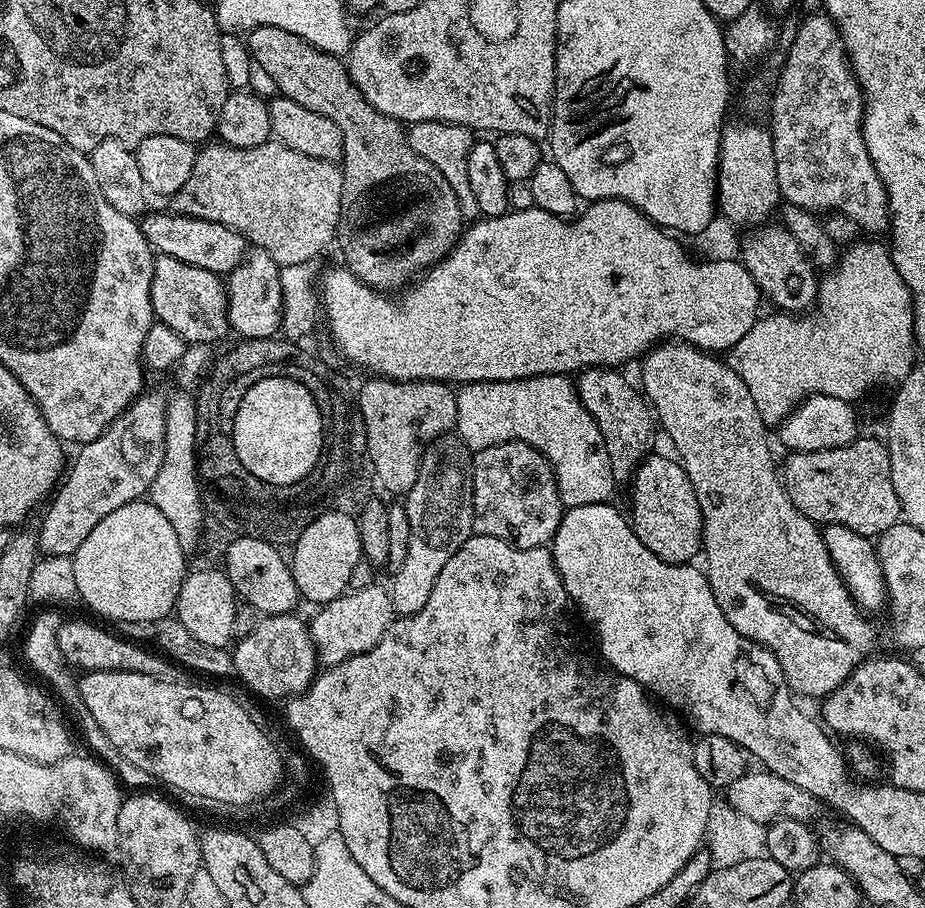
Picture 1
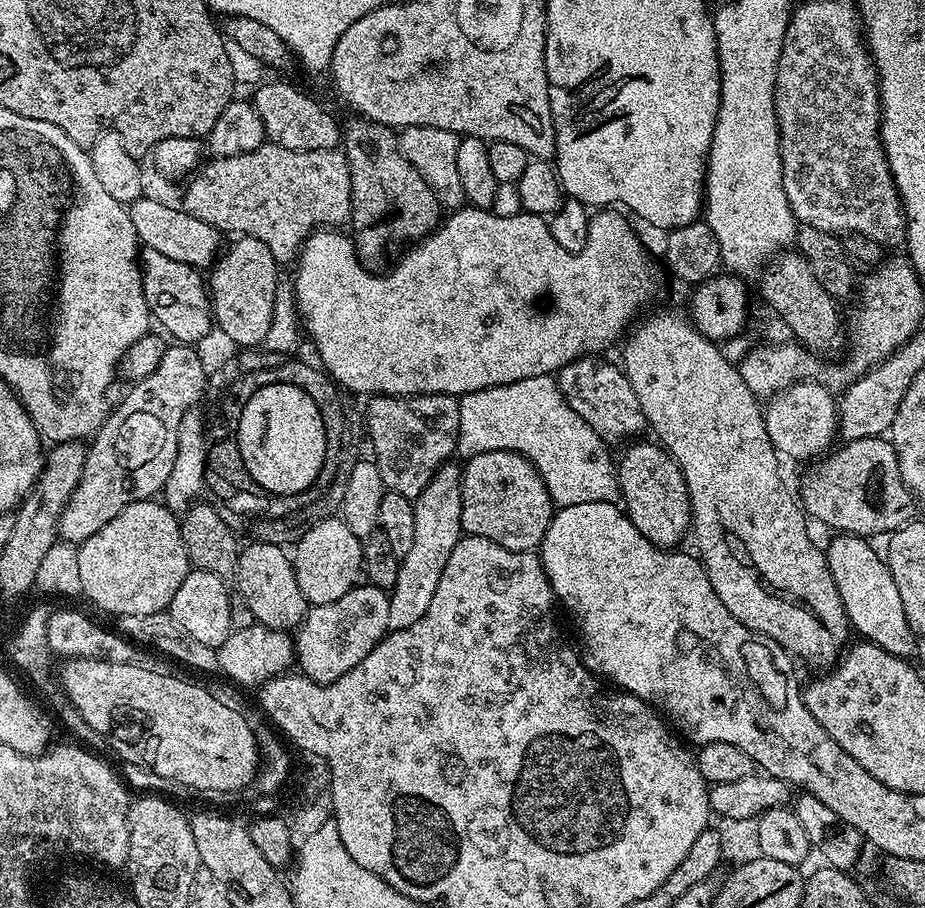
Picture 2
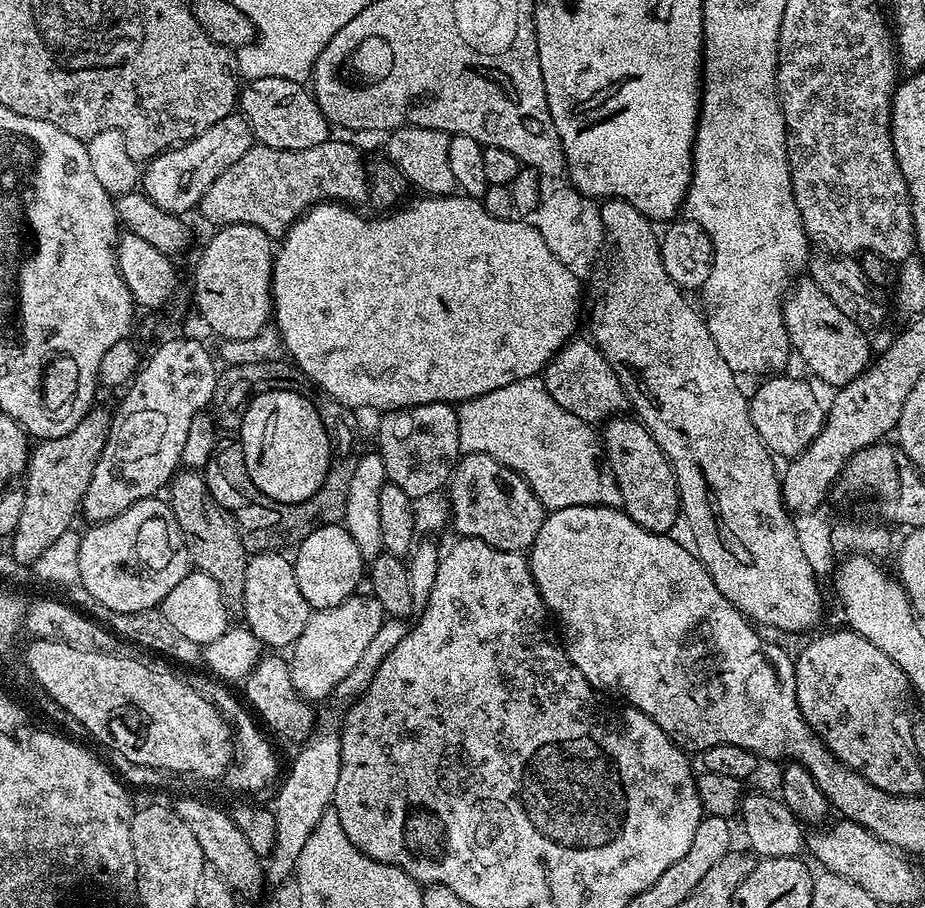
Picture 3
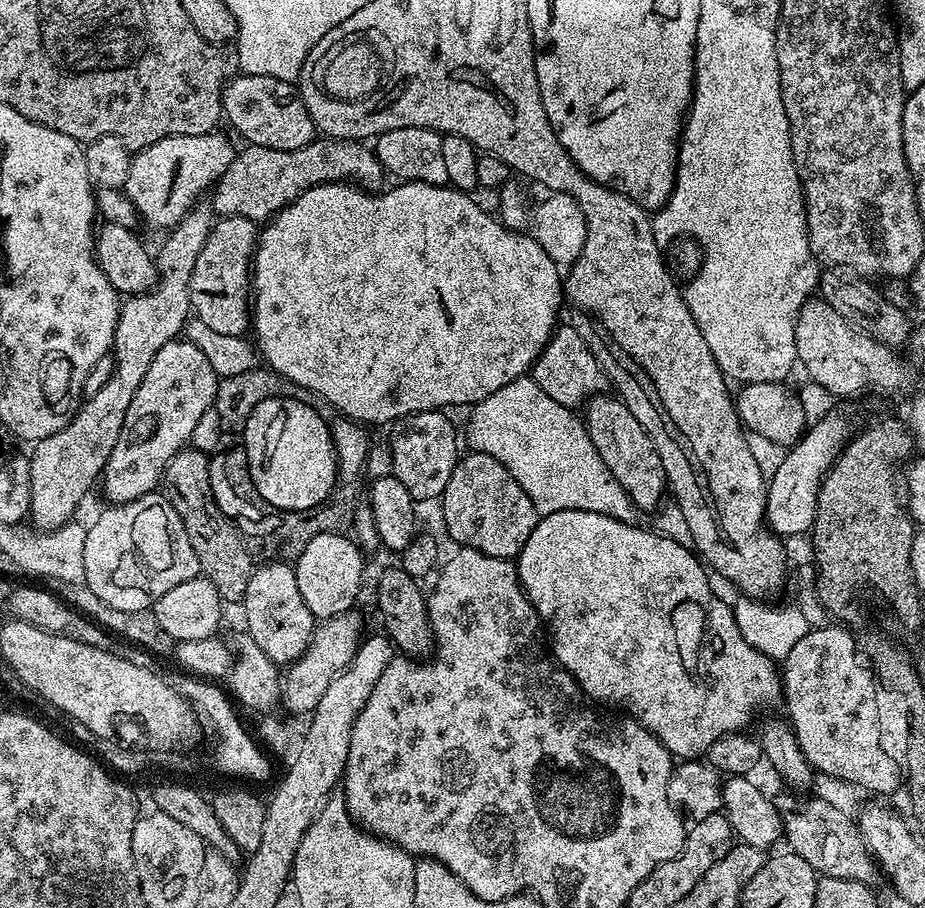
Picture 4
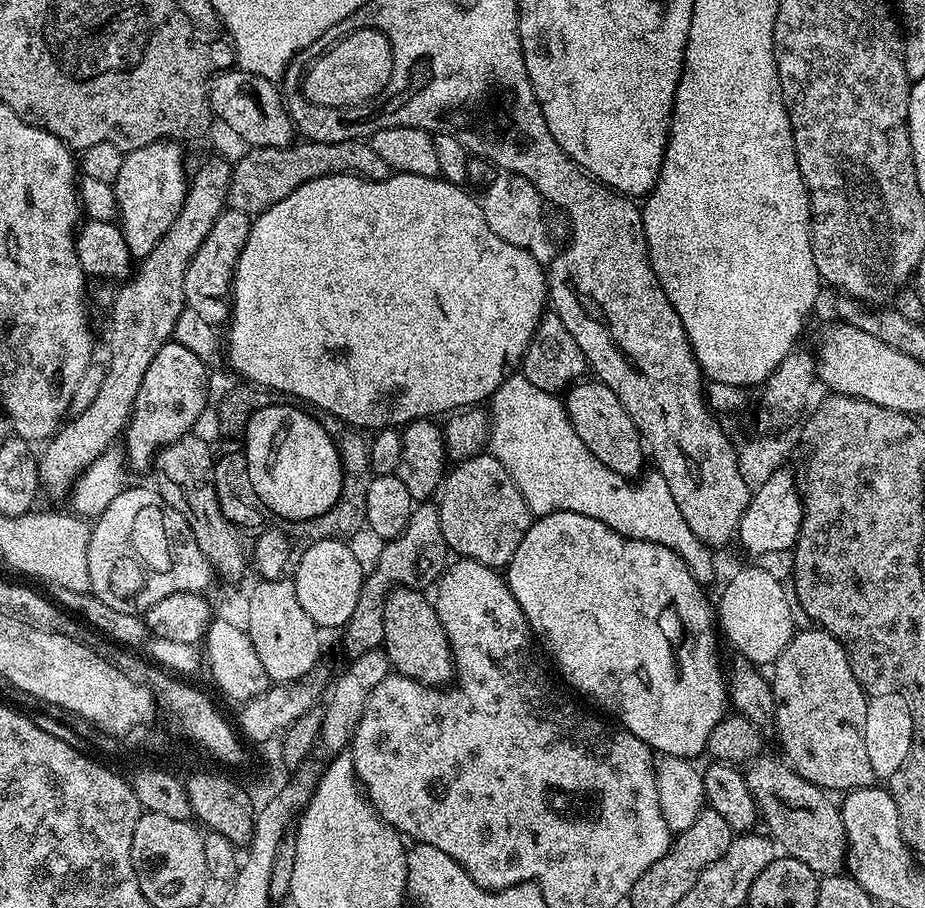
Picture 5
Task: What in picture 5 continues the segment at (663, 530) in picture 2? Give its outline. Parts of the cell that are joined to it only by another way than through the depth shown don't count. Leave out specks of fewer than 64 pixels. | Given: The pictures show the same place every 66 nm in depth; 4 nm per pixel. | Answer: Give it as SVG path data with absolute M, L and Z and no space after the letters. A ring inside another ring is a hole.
M584 378L567 389L563 401L574 426L574 434L578 434L578 438L586 442L586 450L590 450L590 454L594 454L594 458L598 458L602 466L610 466L614 474L636 478L644 468L646 444L640 431L636 429L632 415L625 410L622 402L618 402L618 394L614 394L610 386L595 378Z

